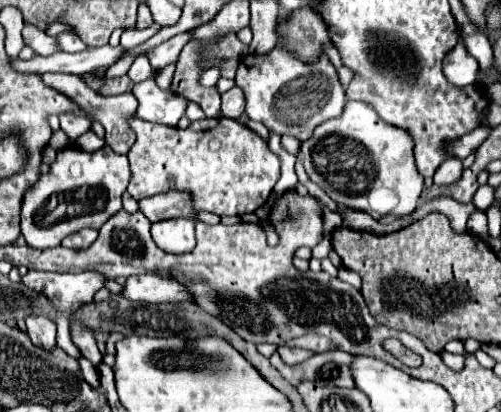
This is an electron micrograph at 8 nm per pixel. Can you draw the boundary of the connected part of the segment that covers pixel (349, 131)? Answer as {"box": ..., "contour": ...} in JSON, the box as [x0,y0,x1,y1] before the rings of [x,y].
{"box":[301,100,423,218],"contour":[[[347,100],[341,116],[319,124],[313,136],[301,142],[301,156],[309,180],[345,208],[367,212],[373,218],[387,214],[401,218],[419,206],[423,176],[415,170],[411,136],[387,126],[363,102]]]}

